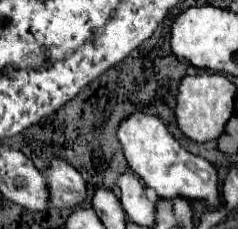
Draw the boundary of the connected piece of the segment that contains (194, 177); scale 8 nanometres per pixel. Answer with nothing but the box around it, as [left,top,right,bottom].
[118,112,218,206]

